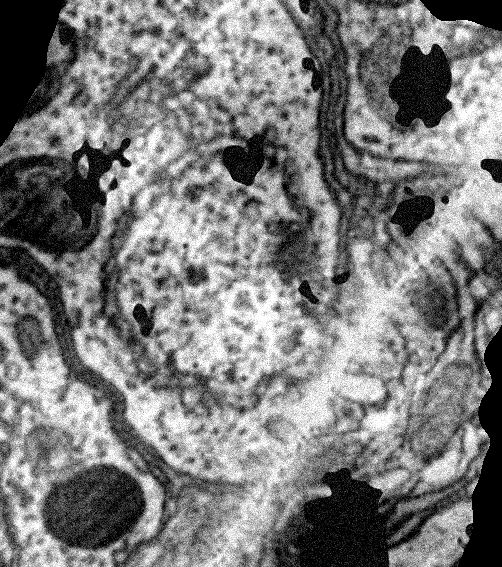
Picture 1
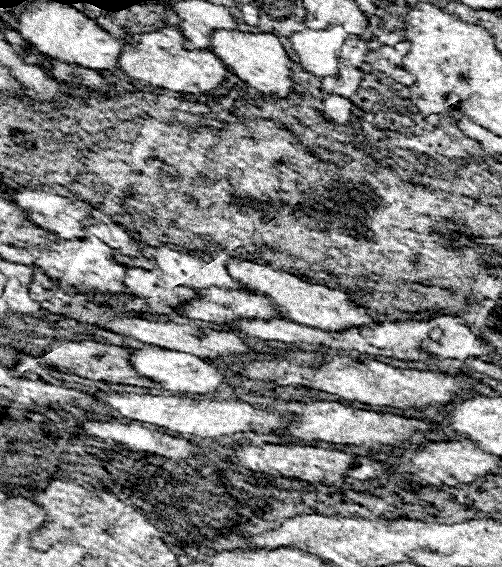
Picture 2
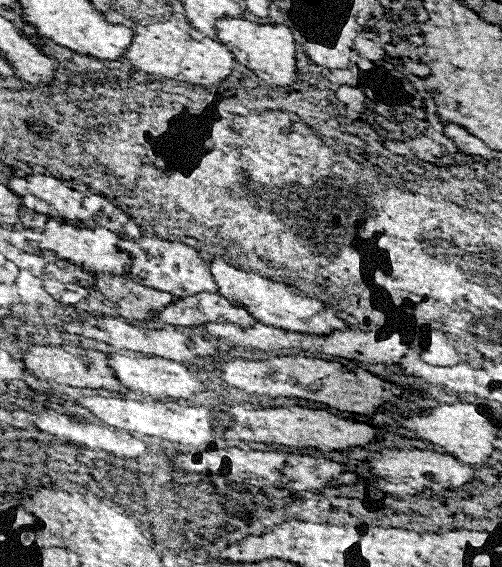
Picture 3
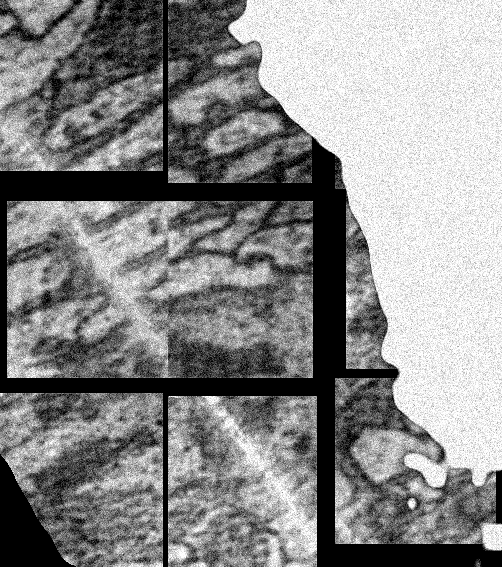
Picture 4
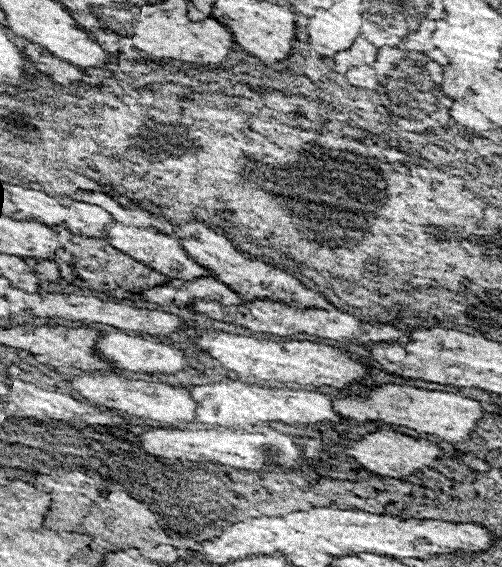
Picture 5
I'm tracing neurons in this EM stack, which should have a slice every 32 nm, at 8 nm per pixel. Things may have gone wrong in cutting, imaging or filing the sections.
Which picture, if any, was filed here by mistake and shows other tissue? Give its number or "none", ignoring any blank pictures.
1

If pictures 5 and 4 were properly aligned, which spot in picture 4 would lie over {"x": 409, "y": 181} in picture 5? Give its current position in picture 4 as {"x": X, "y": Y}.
{"x": 184, "y": 468}

